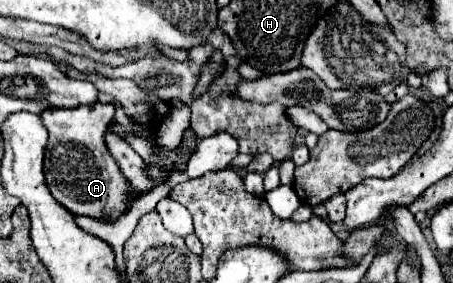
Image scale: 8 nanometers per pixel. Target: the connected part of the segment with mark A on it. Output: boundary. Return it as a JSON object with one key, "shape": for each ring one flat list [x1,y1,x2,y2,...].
{"shape":[[97,102,81,108,49,108,49,112,41,114,41,120,49,130,43,160,47,188,51,196,71,214,83,214,89,218,119,218,121,208,125,208,125,192,131,192,131,186,117,168,117,162,109,160,109,150,103,140,115,110,115,104]]}

